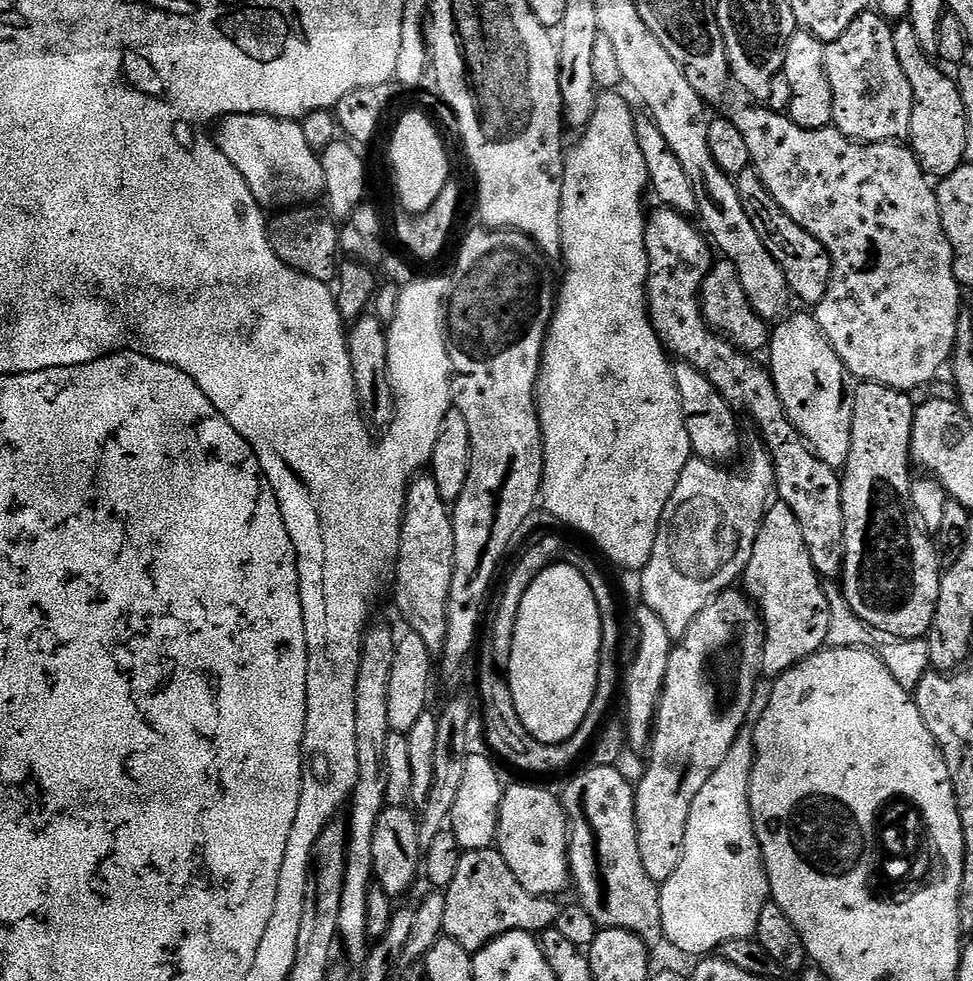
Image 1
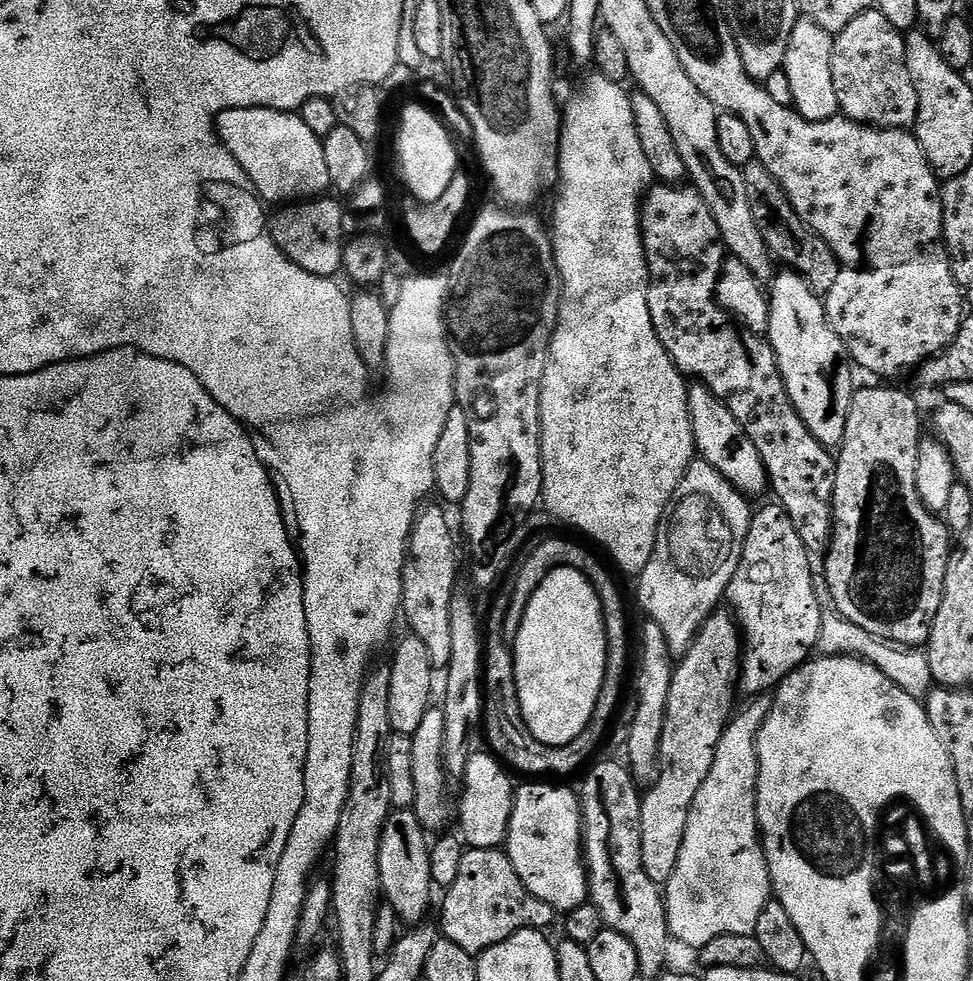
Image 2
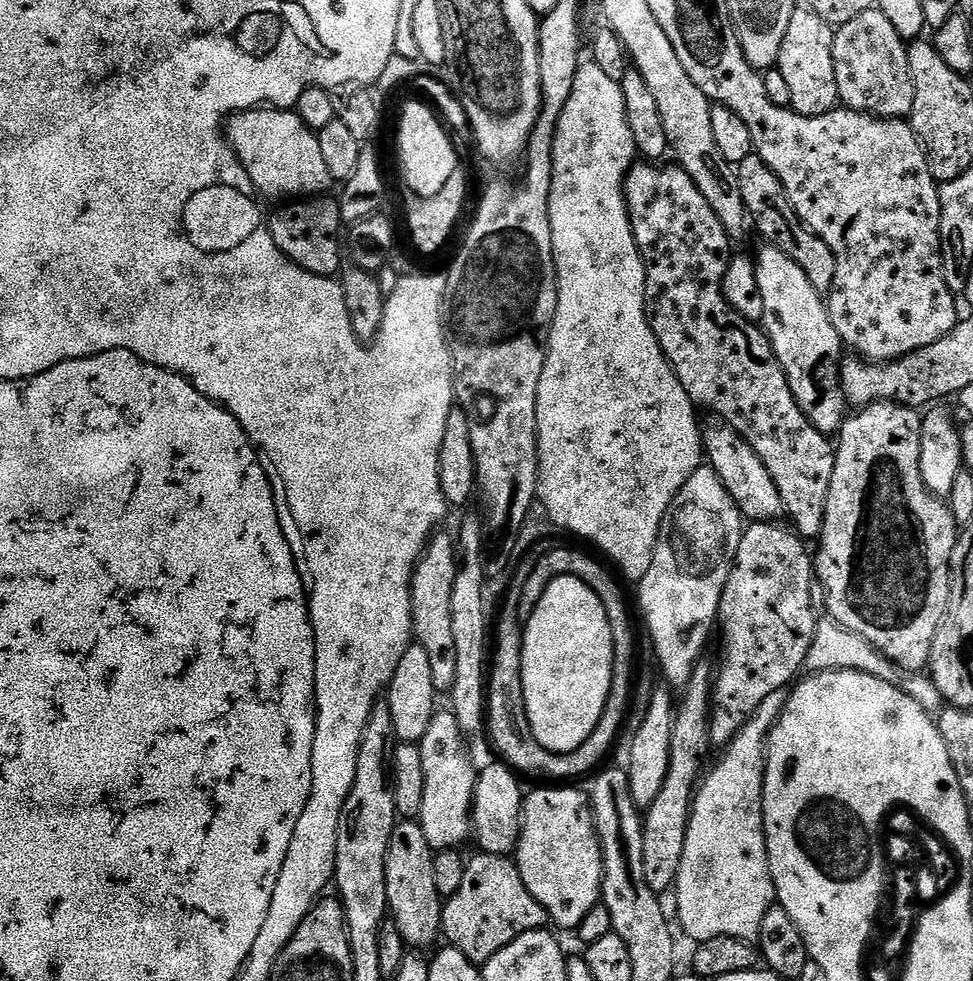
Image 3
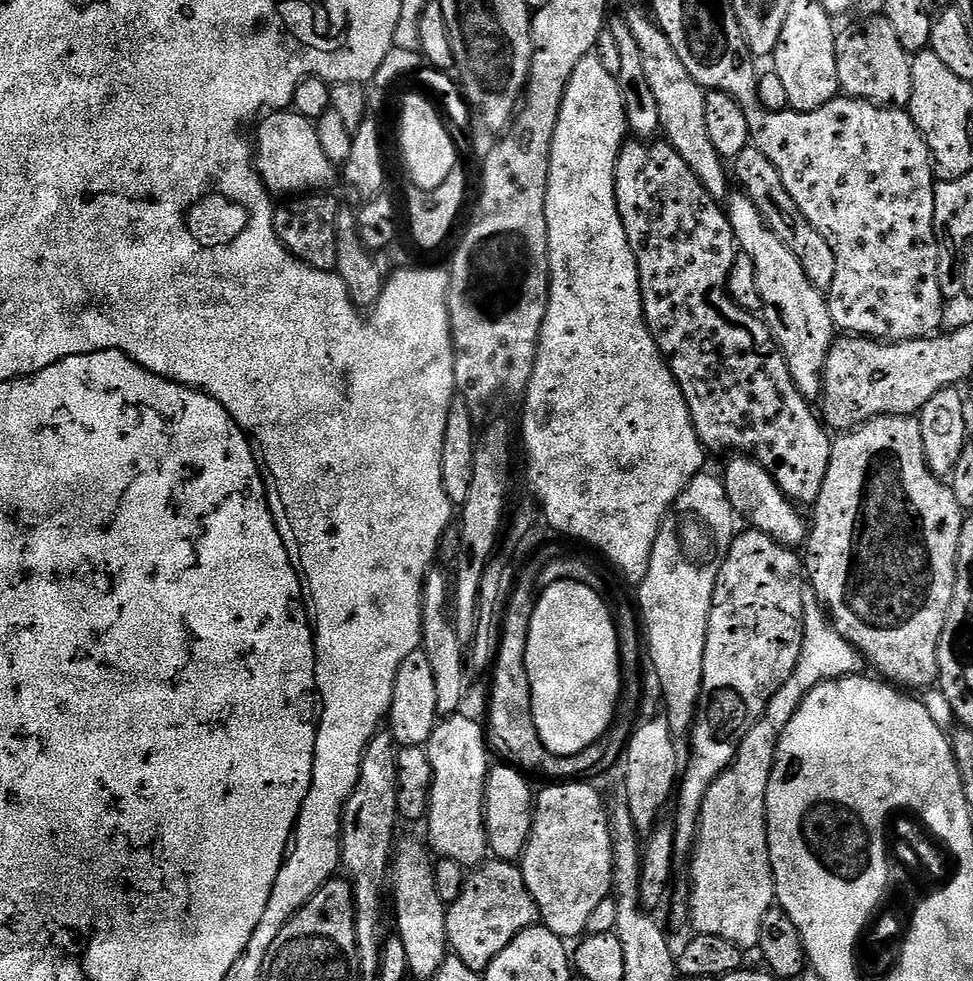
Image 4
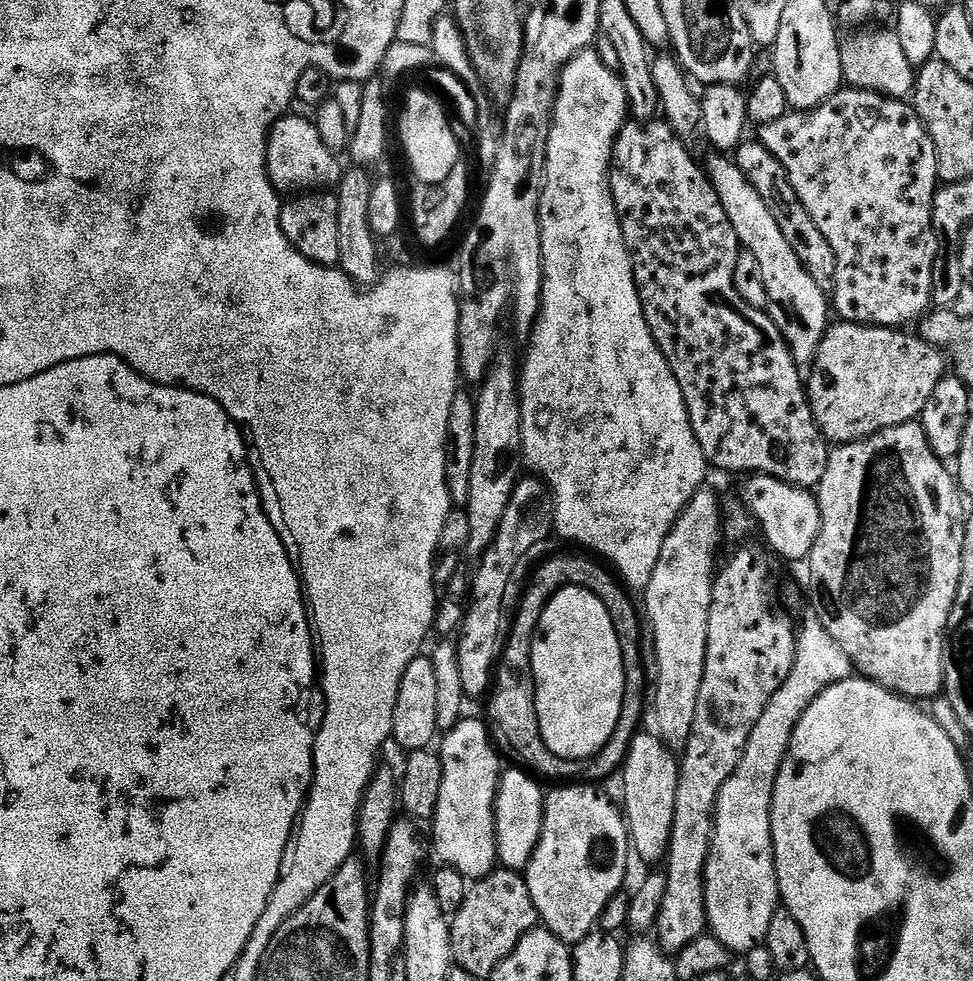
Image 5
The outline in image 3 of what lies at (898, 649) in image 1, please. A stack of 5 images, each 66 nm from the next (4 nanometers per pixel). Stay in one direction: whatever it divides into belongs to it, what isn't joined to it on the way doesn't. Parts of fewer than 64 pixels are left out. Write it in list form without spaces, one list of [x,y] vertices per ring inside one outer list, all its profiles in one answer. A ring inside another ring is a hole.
[[[831,618],[817,619],[814,630],[814,642],[810,646],[810,654],[806,654],[804,668],[809,673],[834,672],[852,668],[856,672],[865,672],[874,678],[882,678],[882,682],[890,682],[898,690],[905,692],[918,706],[922,706],[930,714],[939,713],[945,703],[938,686],[934,686],[931,675],[920,670],[909,670],[900,664],[894,664],[890,658],[886,658],[866,638],[862,638],[853,632],[847,632],[837,620]]]

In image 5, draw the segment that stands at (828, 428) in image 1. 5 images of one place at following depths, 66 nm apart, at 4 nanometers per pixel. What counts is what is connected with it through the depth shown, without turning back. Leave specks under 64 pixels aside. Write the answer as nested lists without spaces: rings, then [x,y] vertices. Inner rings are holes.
[[[712,154],[708,164],[706,160],[706,171],[709,182],[714,186],[714,194],[718,194],[718,202],[722,202],[722,210],[726,210],[726,218],[730,218],[730,226],[734,226],[734,234],[738,234],[741,249],[754,254],[754,259],[758,262],[758,274],[762,274],[762,286],[766,286],[768,317],[778,326],[797,365],[807,365],[816,357],[816,351],[822,342],[824,333],[830,327],[830,319],[828,320],[830,300],[825,289],[820,288],[818,282],[814,282],[814,278],[810,278],[810,274],[806,274],[806,266],[802,266],[802,262],[798,262],[798,254],[794,254],[790,242],[786,242],[782,230],[778,230],[778,222],[774,222],[774,217],[770,215],[766,202],[762,202],[758,190],[754,190],[754,186],[750,182],[750,178],[746,178],[746,174],[742,174],[742,170],[736,163],[727,155]]]

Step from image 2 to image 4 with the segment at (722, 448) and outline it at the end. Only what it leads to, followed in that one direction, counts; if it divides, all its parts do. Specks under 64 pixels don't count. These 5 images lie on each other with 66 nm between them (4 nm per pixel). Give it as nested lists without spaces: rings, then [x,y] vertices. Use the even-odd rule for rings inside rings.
[[[737,455],[722,471],[726,498],[730,498],[732,509],[741,517],[749,520],[751,527],[757,532],[774,538],[780,544],[789,546],[803,545],[808,539],[810,531],[806,523],[806,516],[800,513],[801,509],[793,504],[778,485],[772,475],[755,460]],[[805,524],[805,525],[804,525]]]

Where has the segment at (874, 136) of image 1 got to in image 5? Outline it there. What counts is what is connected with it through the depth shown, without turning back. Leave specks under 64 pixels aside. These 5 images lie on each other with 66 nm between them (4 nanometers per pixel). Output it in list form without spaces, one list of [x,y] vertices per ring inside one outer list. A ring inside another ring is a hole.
[[[864,28],[843,39],[840,45],[842,54],[842,74],[844,84],[850,88],[882,94],[893,100],[904,100],[913,95],[916,87],[917,69],[906,59],[902,45],[893,29],[874,30]]]

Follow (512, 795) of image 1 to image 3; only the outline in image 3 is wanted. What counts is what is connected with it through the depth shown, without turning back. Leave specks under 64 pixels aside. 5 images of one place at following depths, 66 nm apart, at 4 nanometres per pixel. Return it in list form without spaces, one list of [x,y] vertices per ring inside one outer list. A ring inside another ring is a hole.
[[[544,786],[548,788],[536,788],[530,791],[524,797],[524,811],[522,813],[522,823],[520,825],[520,840],[516,843],[514,859],[517,866],[520,867],[522,874],[522,882],[526,882],[526,890],[530,890],[530,894],[534,894],[534,898],[544,907],[549,921],[560,928],[568,928],[574,930],[582,922],[582,918],[586,918],[586,914],[590,914],[590,910],[594,910],[594,906],[601,903],[602,889],[604,887],[604,859],[602,858],[602,850],[600,849],[600,839],[596,836],[596,824],[592,820],[592,810],[590,800],[587,795],[584,796],[578,789],[572,788],[576,786]]]

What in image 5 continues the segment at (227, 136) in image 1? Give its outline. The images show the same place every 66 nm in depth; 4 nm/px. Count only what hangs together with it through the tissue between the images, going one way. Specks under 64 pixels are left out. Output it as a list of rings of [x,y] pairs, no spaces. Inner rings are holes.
[[[285,114],[268,134],[268,177],[281,194],[307,194],[313,190],[332,190],[342,175],[341,157],[322,142],[315,123],[304,116]]]

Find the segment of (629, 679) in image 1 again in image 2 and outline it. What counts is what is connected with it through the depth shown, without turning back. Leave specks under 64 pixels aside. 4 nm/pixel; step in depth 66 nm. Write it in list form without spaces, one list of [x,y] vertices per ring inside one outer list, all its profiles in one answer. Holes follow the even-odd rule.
[[[648,622],[645,625],[644,645],[640,648],[640,673],[636,676],[636,697],[634,697],[637,714],[634,724],[630,726],[630,738],[626,745],[627,767],[640,786],[651,785],[656,779],[656,773],[660,771],[660,743],[674,671],[674,654],[666,646],[666,636],[662,634],[657,624]]]

